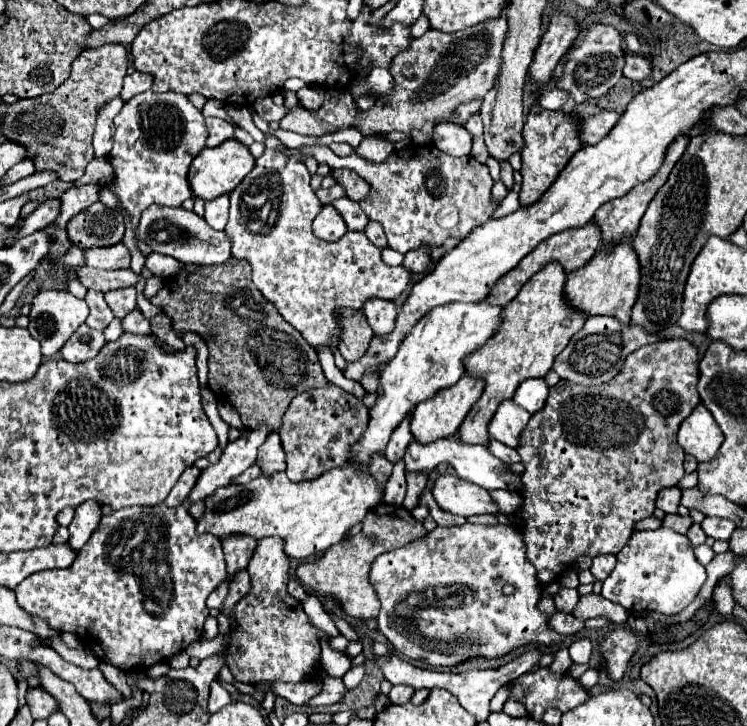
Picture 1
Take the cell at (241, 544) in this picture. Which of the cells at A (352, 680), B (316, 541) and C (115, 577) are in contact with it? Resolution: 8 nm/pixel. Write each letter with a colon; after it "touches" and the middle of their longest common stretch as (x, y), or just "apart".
A: apart
B: touches (240, 534)
C: touches (224, 559)

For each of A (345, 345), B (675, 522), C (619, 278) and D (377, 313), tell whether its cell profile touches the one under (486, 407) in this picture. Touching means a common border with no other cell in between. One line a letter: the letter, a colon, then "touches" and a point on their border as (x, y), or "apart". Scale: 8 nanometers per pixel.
A: apart
B: apart
C: touches (568, 299)
D: apart

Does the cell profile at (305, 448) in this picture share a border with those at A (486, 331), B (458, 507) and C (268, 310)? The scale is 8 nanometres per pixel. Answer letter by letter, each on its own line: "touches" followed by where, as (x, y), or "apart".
A: touches (360, 437)
B: apart
C: touches (295, 397)

